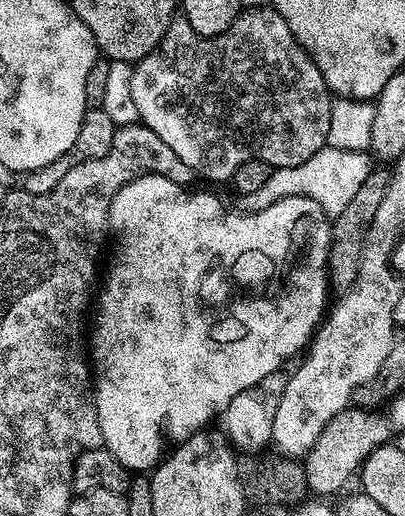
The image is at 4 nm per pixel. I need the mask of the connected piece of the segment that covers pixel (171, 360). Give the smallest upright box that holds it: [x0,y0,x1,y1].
[91,174,333,472]

